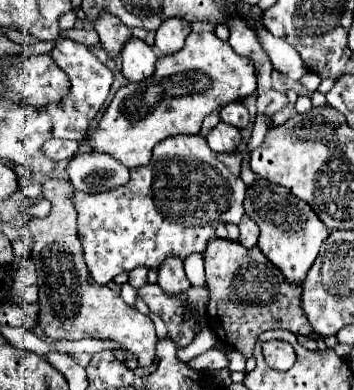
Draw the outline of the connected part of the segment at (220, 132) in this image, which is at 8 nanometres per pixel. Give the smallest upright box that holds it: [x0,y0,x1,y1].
[207,122,241,154]

